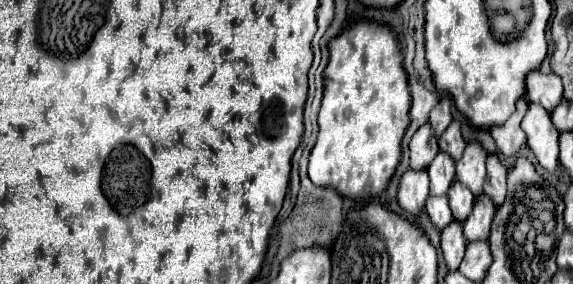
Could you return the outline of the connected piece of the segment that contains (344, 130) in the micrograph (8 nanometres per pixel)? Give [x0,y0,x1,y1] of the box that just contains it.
[308,20,410,198]

